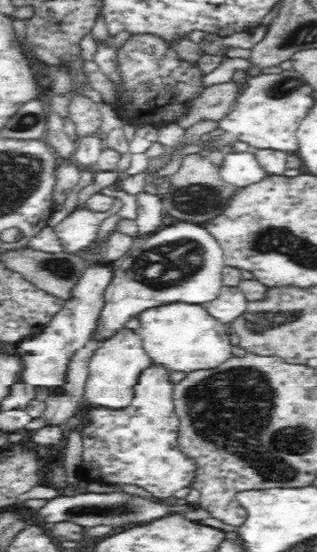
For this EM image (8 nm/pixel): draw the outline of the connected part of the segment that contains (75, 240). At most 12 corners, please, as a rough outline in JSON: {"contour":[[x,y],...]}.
{"contour":[[124,206],[96,213],[78,207],[52,229],[73,254],[93,245],[102,221]]}

